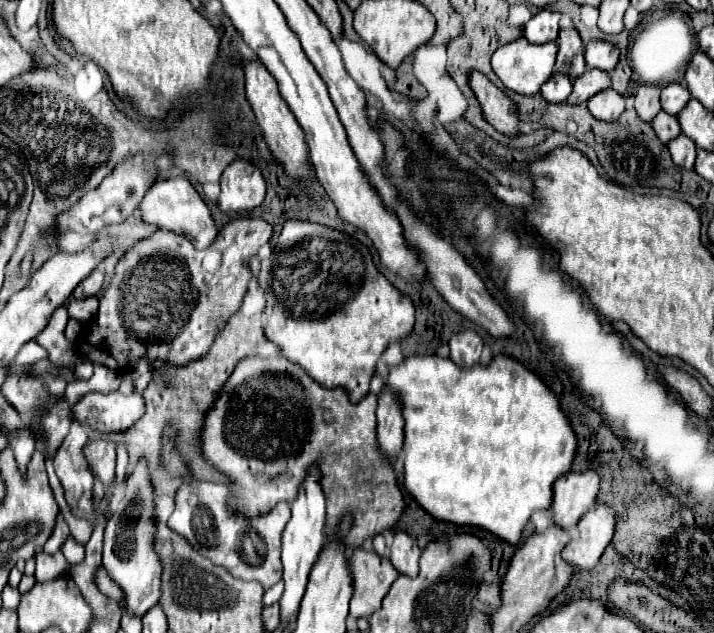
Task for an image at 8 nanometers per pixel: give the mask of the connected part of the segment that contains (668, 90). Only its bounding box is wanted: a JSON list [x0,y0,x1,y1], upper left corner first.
[661,84,691,116]

